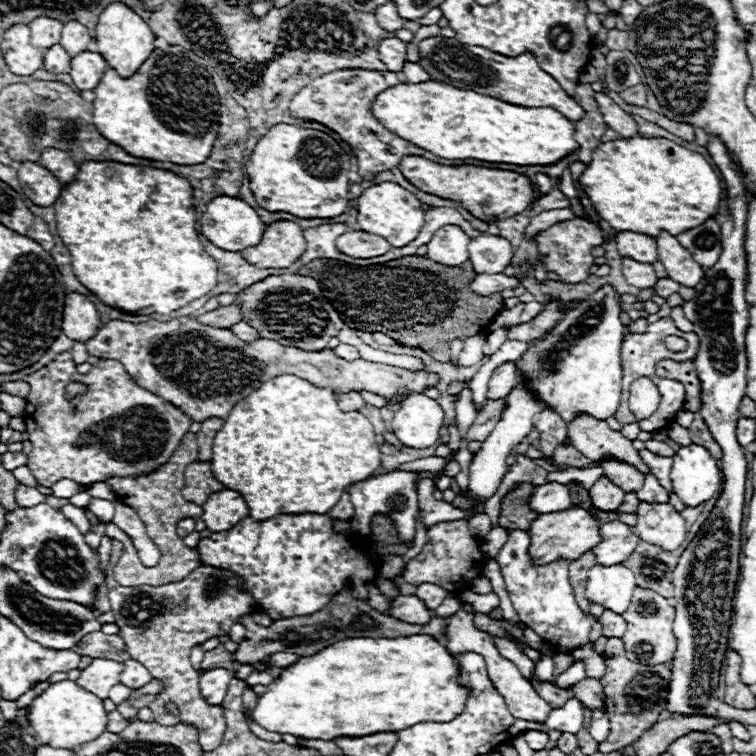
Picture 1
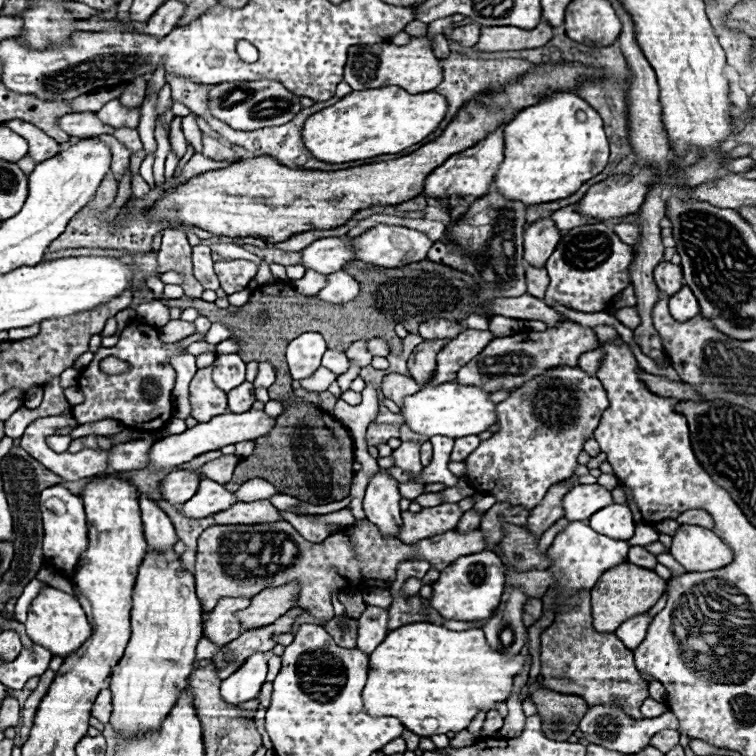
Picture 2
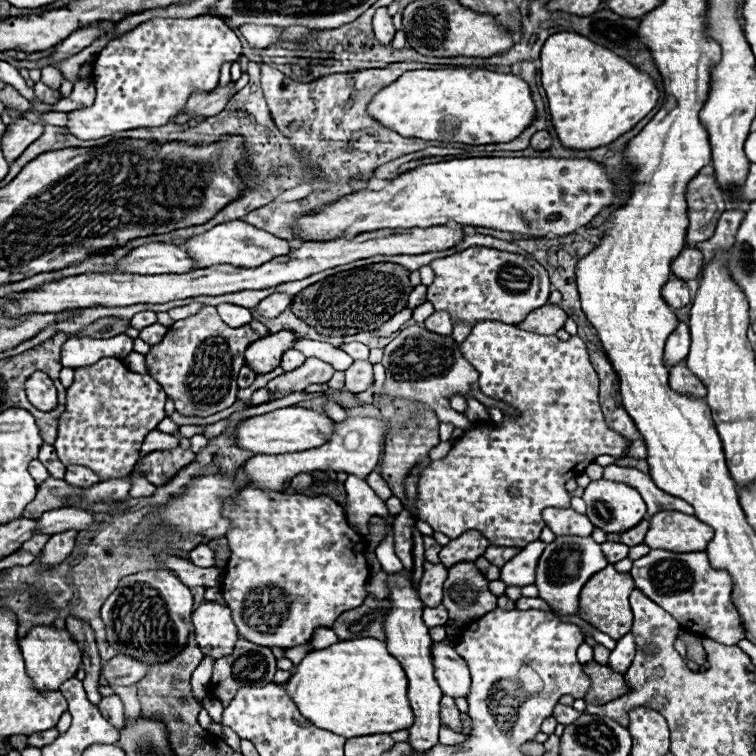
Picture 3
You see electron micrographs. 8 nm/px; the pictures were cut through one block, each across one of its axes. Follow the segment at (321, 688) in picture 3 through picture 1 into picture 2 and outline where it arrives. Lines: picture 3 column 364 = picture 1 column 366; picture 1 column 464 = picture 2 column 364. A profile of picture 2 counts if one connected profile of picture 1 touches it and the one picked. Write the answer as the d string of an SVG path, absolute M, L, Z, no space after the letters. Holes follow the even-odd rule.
M432 622L406 624L392 630L370 654L368 682L362 698L372 716L394 716L406 730L420 737L460 732L480 712L494 710L514 690L514 676L526 664L526 656L508 658L492 650L480 628L452 632Z

